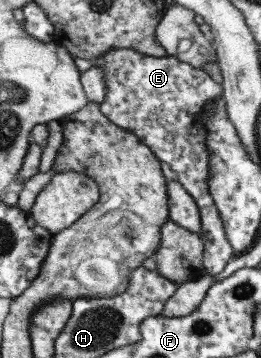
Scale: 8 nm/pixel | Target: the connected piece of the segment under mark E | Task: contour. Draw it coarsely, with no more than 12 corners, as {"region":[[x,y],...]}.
{"region":[[129,48],[91,60],[101,114],[169,164],[197,205],[202,267],[235,256],[209,194],[205,71]]}

